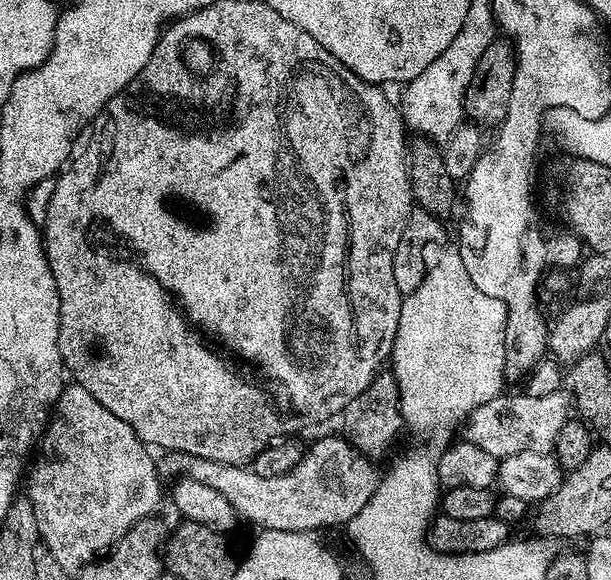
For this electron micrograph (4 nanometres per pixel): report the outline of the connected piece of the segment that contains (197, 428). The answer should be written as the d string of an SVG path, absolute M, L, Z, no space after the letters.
M61 227L61 239L53 239L53 247L61 243L61 251L57 255L45 255L51 273L57 271L55 285L61 283L59 292L59 353L72 382L85 389L87 393L99 401L119 417L119 421L127 421L141 442L150 448L162 447L162 452L179 455L194 455L207 458L207 461L219 461L223 465L243 467L249 465L260 451L269 447L269 435L276 435L285 427L277 415L273 415L273 407L269 407L269 399L257 391L257 387L249 387L225 359L217 359L210 351L205 351L189 331L185 331L185 323L177 319L177 311L169 307L169 299L161 295L161 287L153 283L153 279L145 279L141 271L133 271L133 267L125 267L125 263L117 263L117 259L105 259L101 251L89 251L85 243L81 243L81 235L65 235L69 227Z

